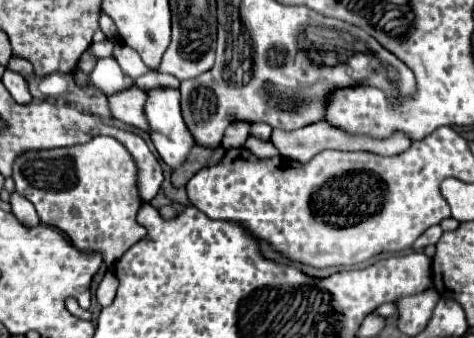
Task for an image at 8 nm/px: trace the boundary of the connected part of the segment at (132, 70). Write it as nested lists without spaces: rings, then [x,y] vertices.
[[[116,43],[113,56],[119,63],[122,71],[125,74],[129,74],[131,78],[137,78],[143,72],[149,72],[149,68],[143,64],[143,60],[125,44]]]

